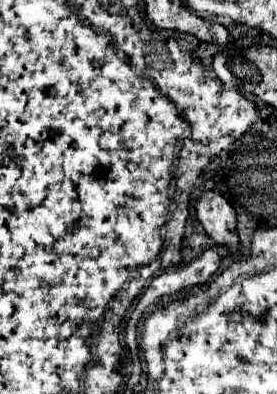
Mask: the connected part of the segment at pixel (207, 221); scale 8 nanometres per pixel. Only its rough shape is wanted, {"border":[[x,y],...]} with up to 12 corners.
{"border":[[218,191],[196,199],[206,233],[238,249],[236,213]]}

